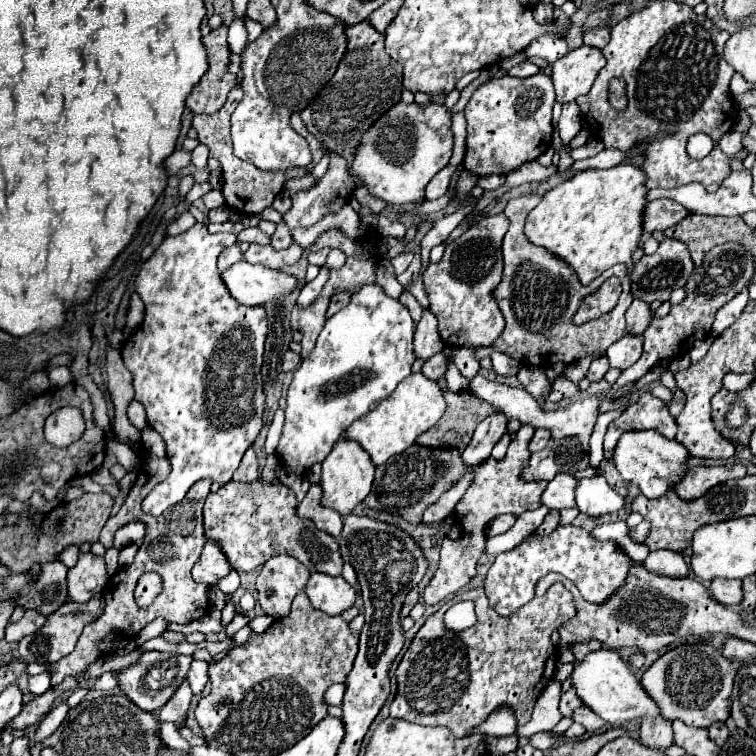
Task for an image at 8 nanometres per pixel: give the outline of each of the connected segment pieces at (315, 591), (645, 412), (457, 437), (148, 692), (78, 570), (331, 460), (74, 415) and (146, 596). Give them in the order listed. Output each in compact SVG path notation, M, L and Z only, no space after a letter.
M313 572L305 586L305 594L315 610L321 610L329 616L341 614L349 606L353 606L357 592L339 576L321 576L321 572Z
M643 392L637 402L633 402L629 408L623 410L623 414L613 420L605 434L605 458L613 456L613 448L625 430L647 430L655 428L667 438L675 438L677 422L667 410L667 406L655 398L651 392Z
M445 390L447 412L445 416L427 432L417 438L421 446L455 446L465 448L469 444L473 430L481 420L485 420L495 410L489 404L481 404L471 392L449 392Z
M147 650L147 652L141 654L141 658L139 658L139 662L135 666L119 670L119 686L129 696L129 700L133 700L141 710L145 710L145 712L159 710L173 696L177 686L187 676L191 660L193 660L191 656Z
M81 552L77 564L67 574L69 600L85 602L103 592L109 576L105 568L105 558L93 552Z
M345 438L339 440L323 460L323 474L321 474L323 504L335 508L341 516L347 516L369 494L373 486L373 474L375 474L375 464L371 462L371 456L363 448L359 448L355 440L345 440Z
M60 408L45 420L45 440L56 447L75 442L75 431L85 431L85 422L78 408Z
M147 572L139 578L135 588L135 600L141 607L149 606L163 590L163 578L157 576L157 572Z

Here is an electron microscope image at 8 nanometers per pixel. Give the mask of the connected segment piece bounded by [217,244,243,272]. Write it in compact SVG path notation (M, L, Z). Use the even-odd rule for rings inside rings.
M235 244L233 248L225 248L225 250L221 252L221 256L219 256L219 262L217 262L219 272L229 270L235 262L241 262L241 260L243 260L243 252L239 250L239 246L237 246L237 244Z

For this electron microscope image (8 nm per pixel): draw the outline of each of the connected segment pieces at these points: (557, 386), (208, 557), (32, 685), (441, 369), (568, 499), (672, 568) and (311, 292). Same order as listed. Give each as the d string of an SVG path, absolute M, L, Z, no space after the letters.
M559 376L559 378L555 378L553 390L551 390L551 394L549 394L547 400L549 402L559 402L563 398L575 398L577 394L579 394L579 384L577 382L571 382L565 376Z
M205 542L201 558L193 566L193 578L199 578L205 584L217 586L217 582L225 578L229 572L231 568L229 568L229 562L225 562L223 552L215 544Z
M49 671L31 676L28 685L29 692L35 696L39 696L46 692L51 687L51 676L52 674Z
M435 354L435 356L431 356L425 364L423 364L423 374L425 376L429 376L431 380L439 380L439 378L443 378L445 376L445 372L447 372L447 366L449 366L449 362L447 362L447 358L445 358L445 354Z
M557 474L557 478L553 482L549 482L549 486L545 488L545 492L541 494L541 504L547 508L571 508L575 506L575 478L569 474Z
M657 550L651 552L645 560L645 566L655 572L665 572L665 576L685 578L689 574L689 566L683 560L683 554L673 550Z
M321 266L319 276L317 276L315 280L307 282L307 284L301 288L299 298L297 298L297 306L307 308L307 306L311 306L311 304L313 304L313 300L317 300L317 298L319 298L321 290L323 290L323 286L325 286L325 282L327 282L327 278L329 278L329 272L331 272L331 268Z

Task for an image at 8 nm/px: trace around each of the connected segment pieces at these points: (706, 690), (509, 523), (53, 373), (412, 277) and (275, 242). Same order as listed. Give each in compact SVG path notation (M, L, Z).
M681 644L669 652L665 652L663 656L659 656L641 676L641 684L645 688L645 692L659 704L661 714L667 720L683 720L689 726L701 726L701 728L709 728L709 724L713 722L725 722L729 716L729 696L731 696L731 688L733 688L733 678L737 674L737 664L725 660L725 656L715 650L709 644Z
M497 516L489 528L487 528L487 536L495 536L495 534L503 534L507 530L511 530L515 524L515 516Z
M57 366L53 370L49 370L49 382L51 382L51 388L61 388L65 384L69 384L73 378L71 378L71 372L67 366Z
M414 254L414 258L405 272L397 277L397 280L410 292L416 300L425 308L429 308L430 303L425 292L422 277L419 276L421 270L421 257Z
M279 222L279 224L277 224L275 234L271 236L271 246L273 246L273 248L277 248L277 250L281 250L281 248L287 248L291 242L293 242L291 232L285 228L285 224L283 224L283 222Z

